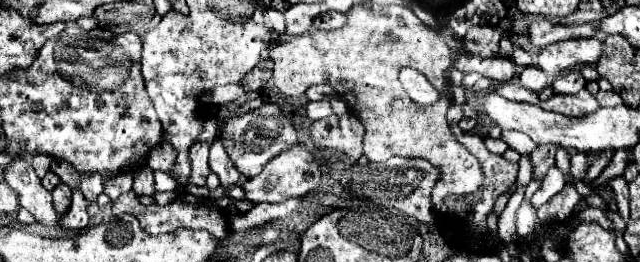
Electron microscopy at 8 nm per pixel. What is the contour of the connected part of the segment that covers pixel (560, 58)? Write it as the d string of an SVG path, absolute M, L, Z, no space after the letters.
M567 39L543 47L537 55L537 67L545 73L561 73L563 69L575 69L579 65L593 65L603 55L603 41L591 39Z

